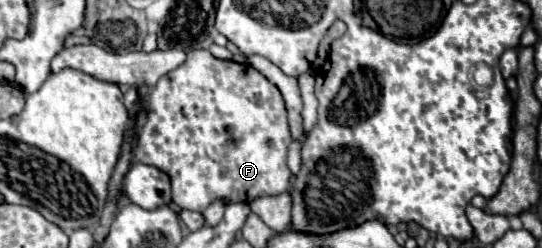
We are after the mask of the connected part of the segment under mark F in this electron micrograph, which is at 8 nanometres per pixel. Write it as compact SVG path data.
M206 49L188 51L186 63L164 75L152 87L146 105L146 121L138 131L134 157L140 163L158 167L170 177L172 201L178 207L202 213L216 199L224 203L250 203L262 195L288 191L292 173L286 165L286 151L292 135L284 99L278 87L250 65L216 59Z

